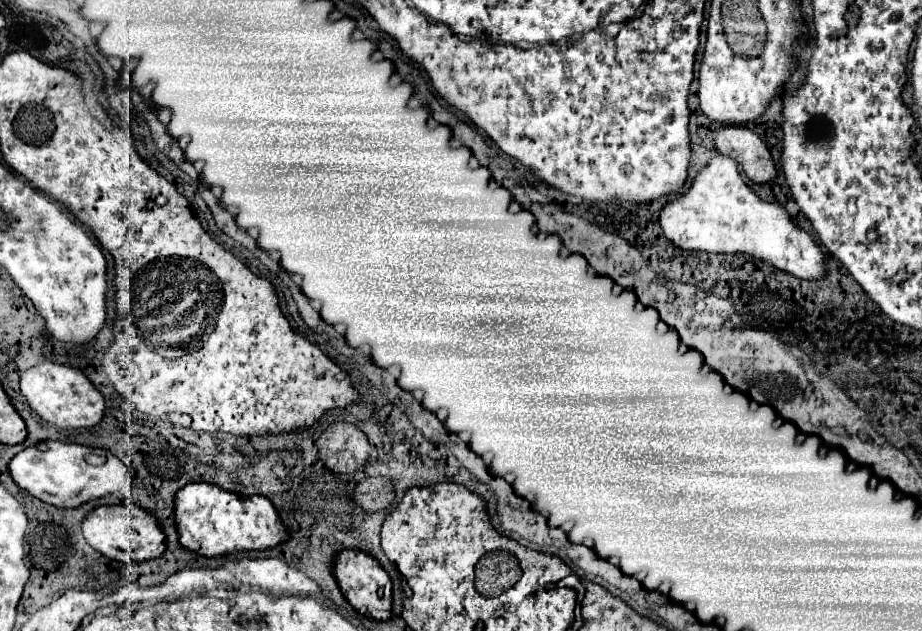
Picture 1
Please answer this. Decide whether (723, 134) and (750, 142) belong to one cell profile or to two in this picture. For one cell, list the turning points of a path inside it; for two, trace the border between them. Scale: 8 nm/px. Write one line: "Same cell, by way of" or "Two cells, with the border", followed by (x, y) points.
Same cell, by way of (737, 134)

